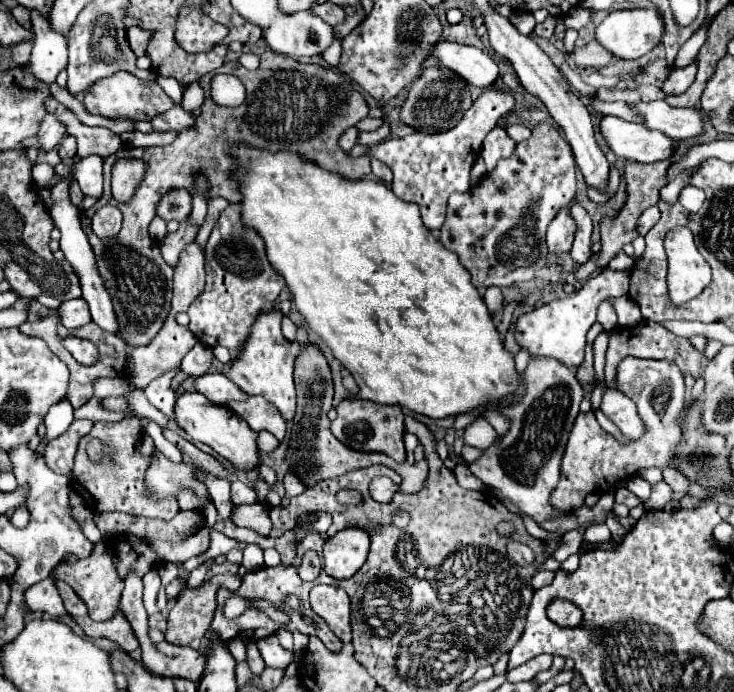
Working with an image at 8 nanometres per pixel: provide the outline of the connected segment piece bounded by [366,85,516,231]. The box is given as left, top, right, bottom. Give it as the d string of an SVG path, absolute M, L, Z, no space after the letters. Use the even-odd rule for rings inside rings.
M492 85L478 95L478 99L472 103L472 107L464 113L464 117L454 129L434 135L412 133L402 139L386 139L378 145L372 145L366 155L374 155L392 169L392 191L404 201L418 203L424 225L430 231L440 231L440 225L444 225L446 217L448 197L456 191L464 193L470 189L470 169L480 157L480 145L486 133L494 129L496 121L506 111L510 111L514 103L516 97L512 91Z

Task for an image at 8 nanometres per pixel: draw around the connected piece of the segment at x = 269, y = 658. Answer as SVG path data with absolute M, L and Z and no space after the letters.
M276 635L260 639L260 641L258 641L258 649L260 649L266 665L272 667L272 669L286 669L288 663L292 661L292 657L294 657L290 651L286 651L286 649L278 643Z

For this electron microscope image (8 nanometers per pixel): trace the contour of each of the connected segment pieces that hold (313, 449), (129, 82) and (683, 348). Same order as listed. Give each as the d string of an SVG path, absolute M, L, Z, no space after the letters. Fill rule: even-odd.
M308 345L300 353L300 357L296 359L294 381L296 381L296 403L298 403L298 407L296 407L296 415L292 419L292 431L290 431L290 441L288 441L288 449L286 449L286 461L290 465L290 471L296 473L308 489L318 483L318 477L330 479L330 477L338 477L340 473L370 467L374 463L382 463L382 465L394 469L402 477L402 485L400 485L402 493L416 493L426 485L426 481L428 481L428 461L426 459L422 459L414 465L396 463L388 455L382 455L382 453L354 451L354 449L342 445L332 435L330 419L326 415L328 409L332 407L332 395L334 395L332 375L330 375L330 367L328 367L324 355L314 345Z
M116 71L112 77L104 77L96 81L88 93L84 95L84 105L92 115L104 115L104 117L130 117L138 121L150 121L154 115L168 111L174 107L174 101L158 87L158 85L144 85L140 79L136 79L132 73Z
M642 321L634 327L622 327L618 331L610 333L610 343L608 343L608 351L606 351L606 381L608 387L612 387L614 377L616 377L616 365L622 357L626 355L634 355L634 357L644 357L644 359L664 359L664 361L672 361L684 375L692 375L694 379L698 379L702 375L702 369L706 365L706 357L704 353L700 353L690 339L678 337L672 331L668 331L666 327L662 327L660 323L652 323L652 321Z

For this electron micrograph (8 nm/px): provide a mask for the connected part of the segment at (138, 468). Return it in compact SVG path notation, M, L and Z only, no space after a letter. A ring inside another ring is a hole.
M122 419L120 423L96 423L94 429L82 439L78 445L74 459L74 469L70 473L72 488L84 497L84 501L94 509L94 511L124 511L130 515L146 515L146 517L158 517L158 519L172 519L178 513L178 503L174 499L166 499L160 503L150 503L142 493L144 493L144 471L150 465L150 457L142 457L136 443L142 437L142 425L138 419ZM98 438L102 441L112 443L116 449L116 467L110 467L106 463L94 465L86 457L86 443L90 439Z

